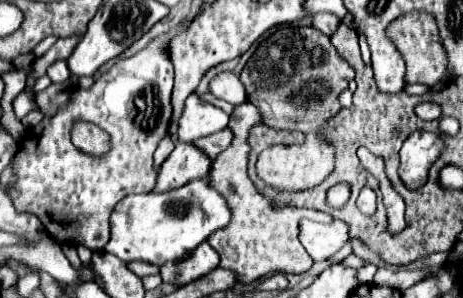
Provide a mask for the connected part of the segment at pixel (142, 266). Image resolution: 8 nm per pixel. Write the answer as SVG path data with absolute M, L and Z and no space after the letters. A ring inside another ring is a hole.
M133 260L133 262L129 262L127 268L129 268L133 274L137 274L139 278L149 276L149 274L159 274L159 266L155 266L155 264L147 264L147 262L141 262L141 260Z

